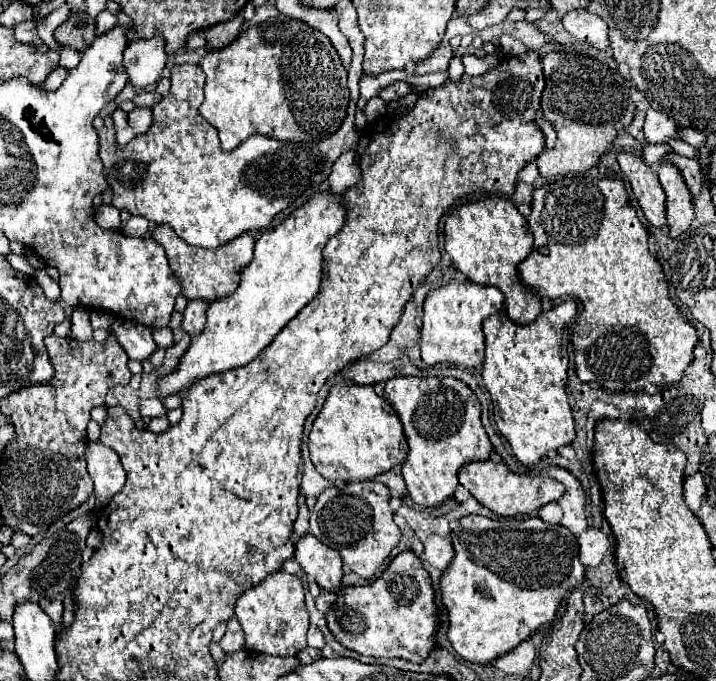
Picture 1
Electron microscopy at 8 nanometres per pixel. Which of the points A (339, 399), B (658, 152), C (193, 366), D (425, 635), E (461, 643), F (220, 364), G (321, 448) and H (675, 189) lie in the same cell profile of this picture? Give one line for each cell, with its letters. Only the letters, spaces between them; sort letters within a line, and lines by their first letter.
A G
B
C F
D
E
H

